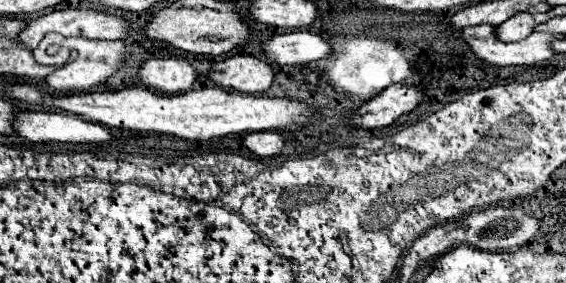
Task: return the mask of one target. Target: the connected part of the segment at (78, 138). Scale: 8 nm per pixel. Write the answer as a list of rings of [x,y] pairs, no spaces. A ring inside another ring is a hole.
[[[24,110],[16,118],[16,132],[30,142],[82,144],[110,140],[110,132],[104,126],[66,112]]]

